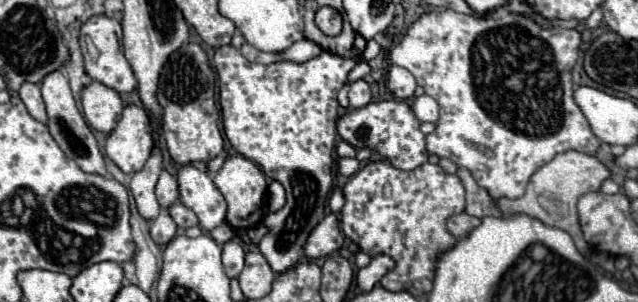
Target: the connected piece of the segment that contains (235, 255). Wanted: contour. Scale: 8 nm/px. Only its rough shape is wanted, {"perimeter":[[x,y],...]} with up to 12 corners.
{"perimeter":[[236,240],[222,246],[222,266],[230,278],[244,268],[244,248]]}

